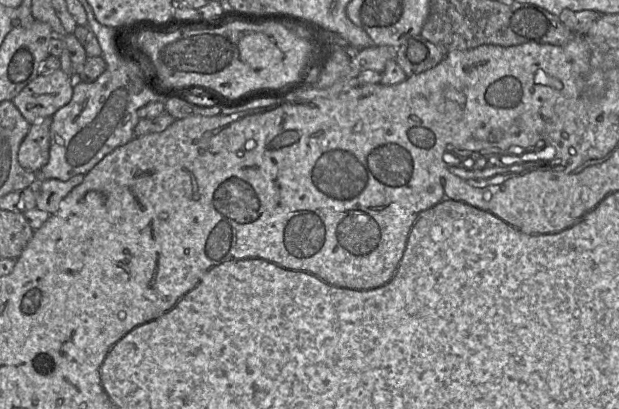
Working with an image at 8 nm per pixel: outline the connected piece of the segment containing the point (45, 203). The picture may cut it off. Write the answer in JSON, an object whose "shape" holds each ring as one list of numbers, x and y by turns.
{"shape":[[75,175,67,181,57,179,37,181,30,187,34,191,36,208,49,214,55,213,61,201,74,187,82,183,83,178,83,175]]}

